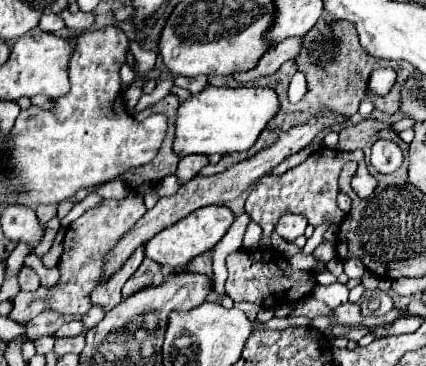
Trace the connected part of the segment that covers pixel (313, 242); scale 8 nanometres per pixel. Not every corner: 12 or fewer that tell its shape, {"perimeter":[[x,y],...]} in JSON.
{"perimeter":[[328,225],[316,227],[312,237],[302,247],[304,255],[312,255],[312,251],[324,241],[322,235]]}

